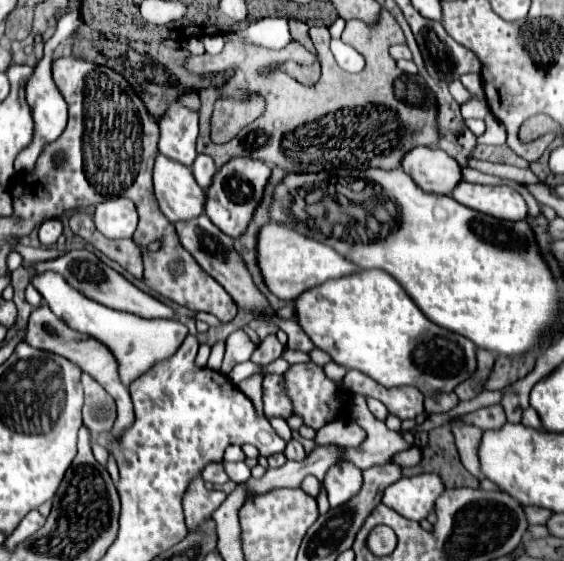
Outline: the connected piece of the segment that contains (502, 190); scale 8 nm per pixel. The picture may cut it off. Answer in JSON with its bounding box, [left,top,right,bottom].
[450,181,528,221]

